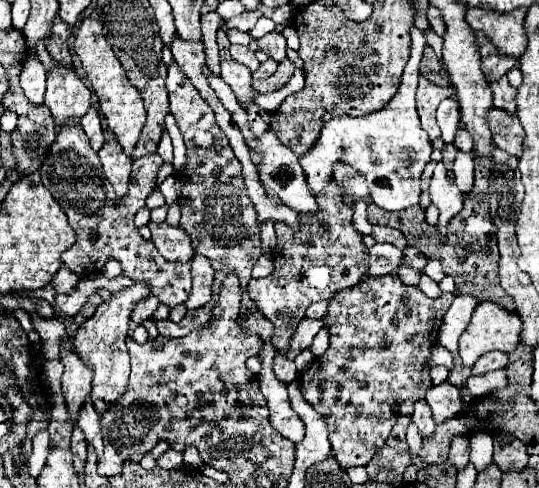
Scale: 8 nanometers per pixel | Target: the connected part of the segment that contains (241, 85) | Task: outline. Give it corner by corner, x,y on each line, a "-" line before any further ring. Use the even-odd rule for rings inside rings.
218,29
218,47
220,47
220,59
222,59
220,77
232,87
240,105
246,107
252,101
252,95
256,93
252,89
252,71
246,65
240,65
230,57
230,41
224,29

